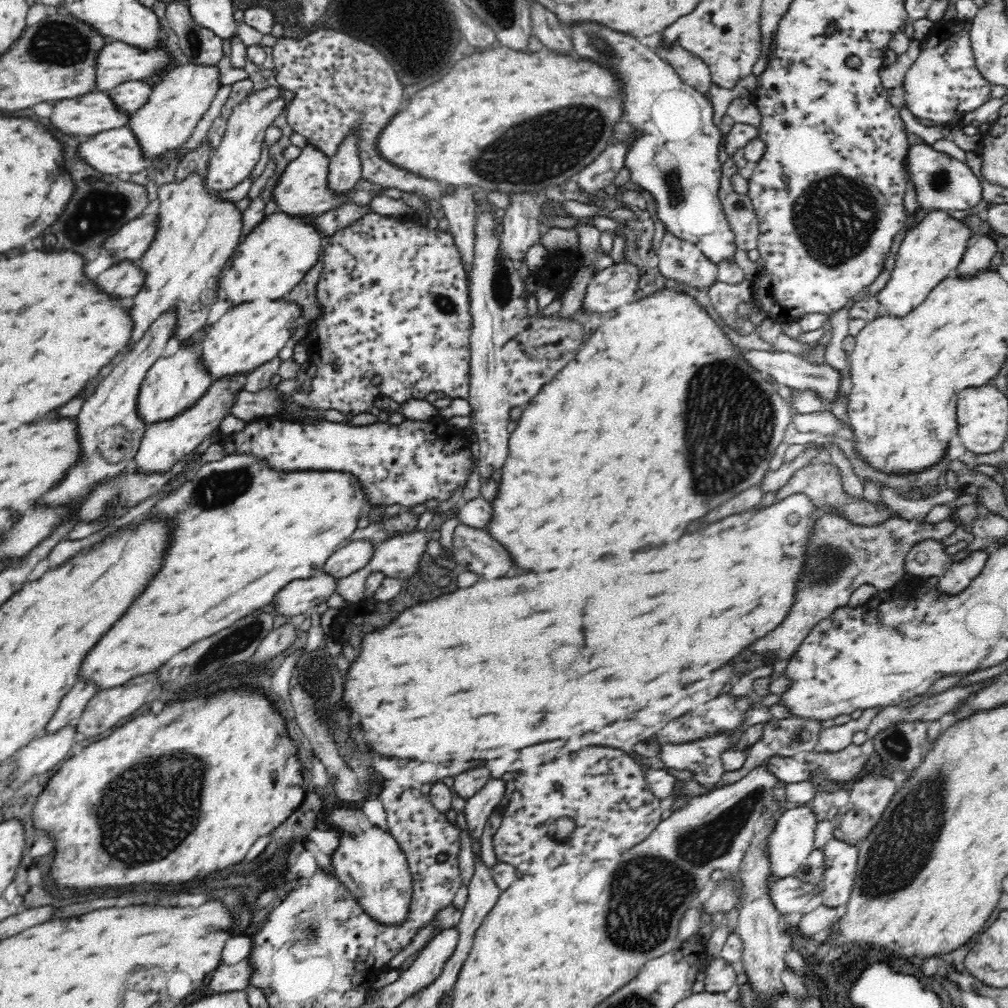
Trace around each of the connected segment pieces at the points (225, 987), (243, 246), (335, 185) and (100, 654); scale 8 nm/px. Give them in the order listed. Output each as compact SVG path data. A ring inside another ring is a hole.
M240 962L236 966L220 966L212 977L210 982L202 988L196 988L188 998L182 1000L182 1006L188 1006L196 1001L199 996L211 995L212 993L225 993L240 991L247 987L247 982L250 976L251 970L249 966L246 966L246 962Z
M281 212L265 217L236 247L218 278L217 288L232 307L283 299L320 258L324 236L311 225L312 218L296 218Z
M350 134L340 150L332 156L327 168L326 186L336 196L346 195L360 178L361 166L355 147L355 136Z
M232 454L205 462L192 478L162 496L146 512L147 519L159 520L170 530L162 566L120 620L82 658L78 678L94 684L98 691L124 686L136 676L155 672L172 654L266 606L290 581L320 576L324 561L334 549L349 542L356 518L368 507L362 487L347 472L276 472L251 454Z

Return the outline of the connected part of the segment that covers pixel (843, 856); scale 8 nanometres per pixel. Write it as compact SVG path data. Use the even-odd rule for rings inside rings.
M832 838L822 849L824 855L825 869L823 870L823 879L817 885L820 896L822 897L822 905L826 908L841 908L847 903L858 860L858 848L841 840Z

